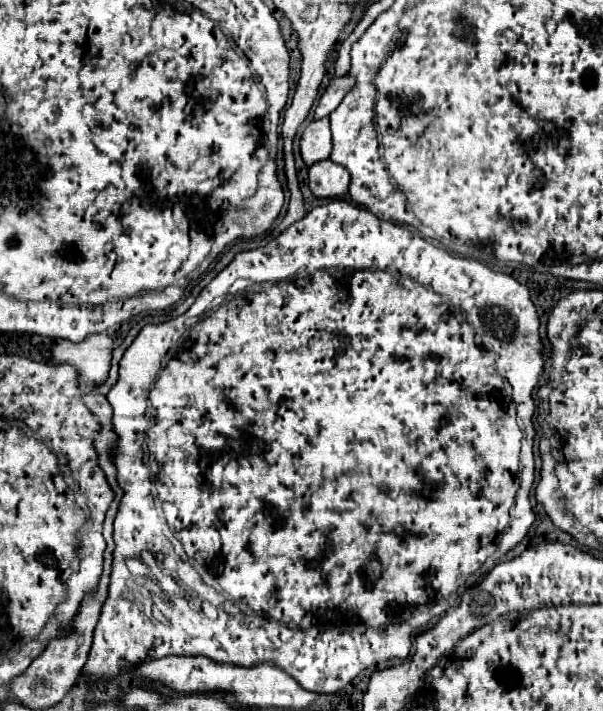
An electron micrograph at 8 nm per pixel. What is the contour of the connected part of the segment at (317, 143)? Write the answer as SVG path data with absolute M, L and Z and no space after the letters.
M328 117L312 121L300 137L300 153L304 163L310 167L316 161L328 159L330 151L332 151L332 137L330 137Z

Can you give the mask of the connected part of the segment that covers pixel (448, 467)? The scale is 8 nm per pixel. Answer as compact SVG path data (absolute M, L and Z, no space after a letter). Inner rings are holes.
M330 199L326 205L318 205L314 207L312 211L306 213L304 219L292 223L286 231L282 231L276 239L272 239L268 245L260 247L260 249L254 249L254 251L242 251L234 257L234 261L224 269L220 271L204 289L202 293L198 295L198 299L194 301L194 305L186 311L186 315L182 315L182 327L186 327L186 319L188 317L198 317L200 313L206 311L206 315L200 315L198 319L194 321L188 321L188 327L184 331L184 335L178 339L178 317L172 319L172 321L166 321L166 323L160 323L160 325L144 325L142 331L138 333L138 337L134 339L134 343L126 349L124 357L120 359L120 377L116 381L116 385L108 391L108 401L114 409L114 431L118 433L120 437L120 443L118 443L118 451L116 451L116 457L114 457L114 463L118 467L118 483L122 485L124 489L124 497L120 501L120 509L116 513L116 521L114 521L114 543L116 543L116 549L114 549L114 569L112 569L112 579L110 579L110 595L102 607L102 615L100 615L100 621L96 625L96 631L94 631L94 643L92 643L92 649L90 649L90 655L88 655L88 661L82 669L82 675L88 679L88 681L98 681L98 679L114 679L118 677L124 669L122 667L134 667L142 661L152 661L152 659L162 659L162 657L168 657L168 655L186 655L186 657L196 657L196 655L202 655L202 657L208 657L216 663L232 663L232 665L240 665L240 667L254 667L258 663L274 663L276 667L280 667L282 671L286 671L288 675L292 675L304 689L308 691L314 691L314 693L336 693L340 691L342 687L346 687L346 683L350 683L360 671L368 669L370 665L376 665L376 663L382 663L382 661L388 661L392 657L398 657L398 659L406 659L410 655L410 649L412 649L412 635L416 631L420 631L424 625L428 625L434 617L438 617L438 613L434 613L434 607L442 601L446 601L452 593L458 591L460 585L465 585L466 588L470 588L477 583L479 583L484 574L485 570L491 570L495 567L500 558L504 556L506 551L510 551L514 545L518 545L530 525L534 523L534 511L532 511L532 503L530 503L530 494L532 487L534 485L534 453L533 443L534 435L534 425L532 425L532 417L534 417L534 389L538 387L538 381L540 381L540 375L544 373L544 345L542 345L542 339L540 339L540 319L538 319L538 313L536 313L536 307L530 299L530 291L526 285L518 283L514 277L506 275L506 273L500 273L500 271L494 271L490 269L485 263L478 261L476 259L466 259L466 257L455 256L444 249L438 249L434 247L432 242L441 248L445 248L449 251L454 251L454 243L446 243L444 239L440 239L436 235L434 229L426 227L420 219L419 226L406 225L398 223L398 221L384 221L384 219L378 219L374 213L362 209L362 207L356 207L344 199ZM314 271L334 271L334 275L314 275ZM255 283L272 283L270 287L262 287L260 291L244 291L232 299L226 298L229 296L228 293L235 293L239 290L246 289L249 284L253 285ZM144 435L146 435L146 465L150 467L150 471L146 471L146 465L144 465L144 451L142 451L142 443L144 443ZM238 519L238 525L230 525L224 529L224 535L220 537L220 523L236 523ZM162 539L162 552L167 550L165 558L163 560L164 568L163 574L167 576L172 576L176 579L180 586L187 591L199 592L197 587L205 587L205 595L198 595L200 598L206 601L206 569L208 573L218 581L218 585L222 587L222 591L226 593L226 601L228 599L234 599L236 603L220 603L218 605L218 617L216 619L210 619L206 617L204 613L196 613L192 611L190 607L182 609L182 607L168 607L168 615L162 613L158 607L154 607L154 601L150 595L146 593L134 593L130 591L128 587L128 581L130 581L130 571L126 567L126 559L134 557L138 551L146 549L146 543L148 541L160 541ZM290 625L314 625L314 627L308 627L308 629L292 629Z

